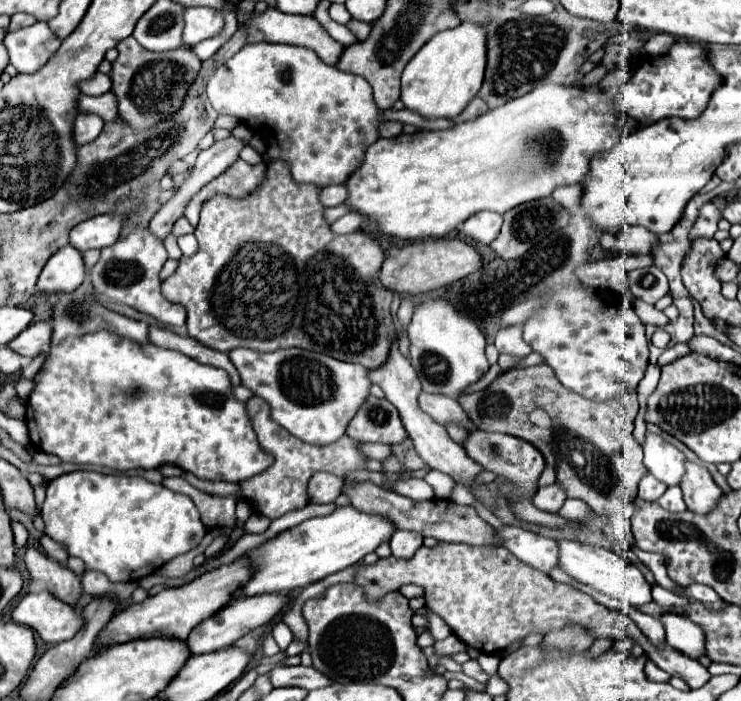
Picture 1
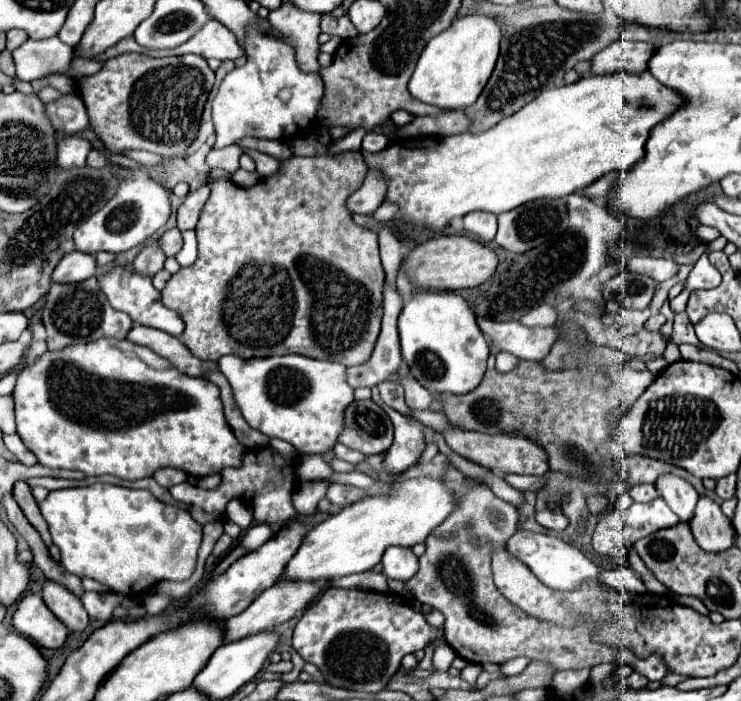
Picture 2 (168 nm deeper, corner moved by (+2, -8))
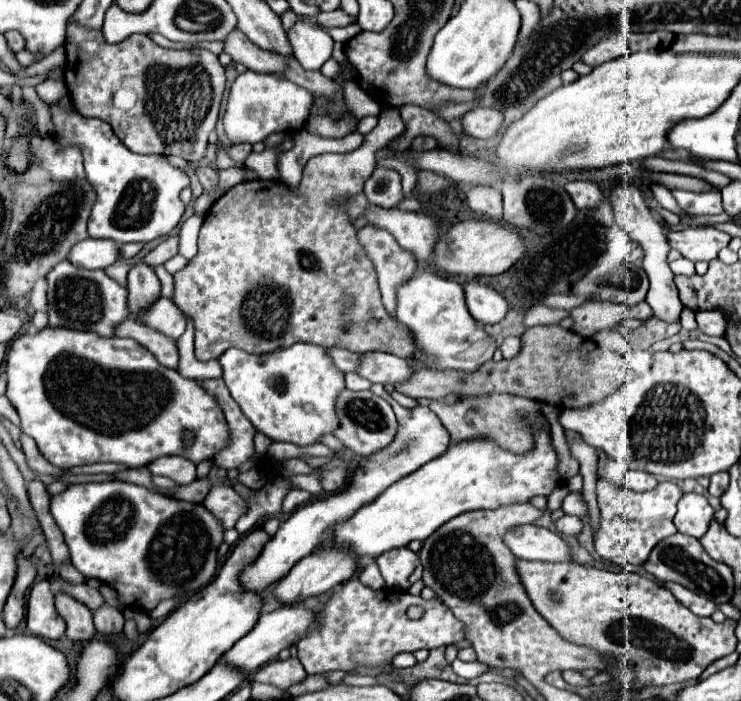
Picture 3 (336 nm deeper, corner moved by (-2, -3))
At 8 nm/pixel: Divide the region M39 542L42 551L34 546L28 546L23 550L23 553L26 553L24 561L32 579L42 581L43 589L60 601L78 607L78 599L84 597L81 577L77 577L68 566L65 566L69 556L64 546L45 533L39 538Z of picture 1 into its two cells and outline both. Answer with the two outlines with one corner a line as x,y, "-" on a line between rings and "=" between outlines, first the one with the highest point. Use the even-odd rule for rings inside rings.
45,533
43,534
43,537
39,538
39,542
39,545
42,547
42,552
47,557
54,559
54,561
58,561
58,563
61,563
62,565
67,563
69,556
67,556
65,548
62,544
57,543
57,541
54,541
54,539
45,535
=
28,546
23,550
23,553
26,553
24,561
26,561
26,567
28,567
28,571
30,571
30,575
32,575
34,581
42,581
44,583
42,585
43,589
49,591
51,595
67,603
67,605
72,607
78,607
80,605
78,604
78,599
84,597
81,577
77,577
68,566
62,565
58,561
54,561
54,559
50,559
50,557
47,557
34,546

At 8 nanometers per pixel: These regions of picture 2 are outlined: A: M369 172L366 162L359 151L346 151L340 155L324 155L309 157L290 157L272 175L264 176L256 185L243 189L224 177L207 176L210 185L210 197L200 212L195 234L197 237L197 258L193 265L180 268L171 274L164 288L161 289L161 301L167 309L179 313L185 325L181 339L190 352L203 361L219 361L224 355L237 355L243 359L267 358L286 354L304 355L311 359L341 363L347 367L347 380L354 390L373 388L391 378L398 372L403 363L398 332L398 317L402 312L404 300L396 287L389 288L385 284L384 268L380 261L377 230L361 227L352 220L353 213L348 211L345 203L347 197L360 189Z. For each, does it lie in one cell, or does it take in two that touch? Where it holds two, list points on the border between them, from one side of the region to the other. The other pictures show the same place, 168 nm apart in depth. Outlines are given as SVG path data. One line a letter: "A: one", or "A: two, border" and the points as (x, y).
A: two, border (385, 284), (382, 288), (380, 327), (373, 350), (366, 362), (347, 368)

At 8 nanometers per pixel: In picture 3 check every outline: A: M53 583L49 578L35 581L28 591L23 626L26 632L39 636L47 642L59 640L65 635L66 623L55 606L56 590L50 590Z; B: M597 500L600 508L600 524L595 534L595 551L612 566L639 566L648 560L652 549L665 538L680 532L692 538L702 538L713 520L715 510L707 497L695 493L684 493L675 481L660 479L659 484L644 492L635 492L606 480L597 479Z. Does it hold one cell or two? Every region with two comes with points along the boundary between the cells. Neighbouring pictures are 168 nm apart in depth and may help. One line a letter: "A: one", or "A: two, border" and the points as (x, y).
A: one
B: two, border (684, 493), (678, 502), (677, 510), (672, 520), (677, 531)

